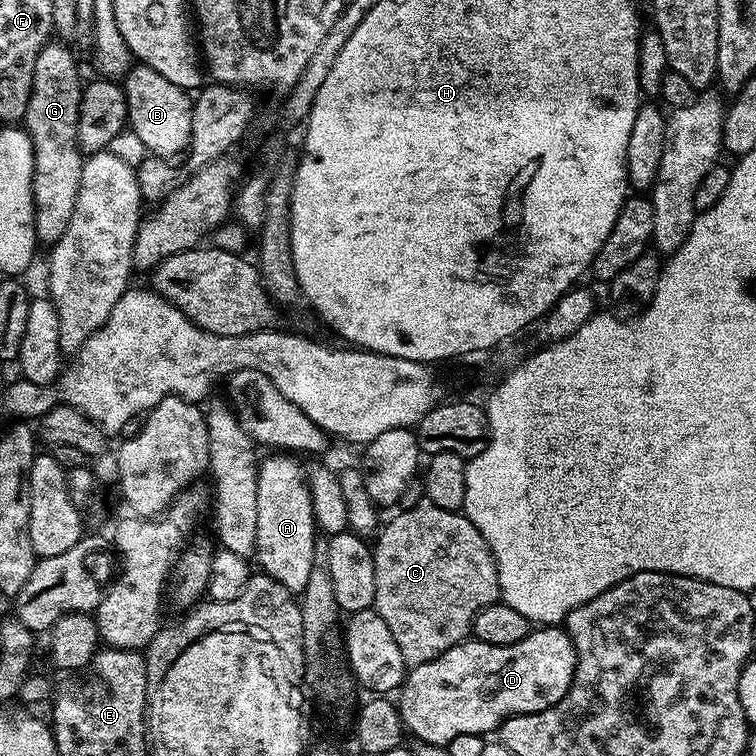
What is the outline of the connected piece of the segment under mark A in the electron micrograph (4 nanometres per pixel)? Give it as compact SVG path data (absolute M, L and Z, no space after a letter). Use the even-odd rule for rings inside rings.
M268 454L268 456L259 461L260 469L258 470L258 538L256 539L256 554L254 557L255 563L260 563L259 571L276 579L282 586L289 589L293 594L303 593L306 582L310 582L310 570L314 566L314 548L318 537L318 529L316 527L316 515L312 509L312 492L308 489L308 478L306 468L299 464L297 457L292 454Z

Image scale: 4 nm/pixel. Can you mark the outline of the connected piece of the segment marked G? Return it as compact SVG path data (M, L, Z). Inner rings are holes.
M49 42L38 54L34 62L30 102L22 121L34 150L32 193L36 207L36 238L45 246L57 244L70 226L70 214L74 214L78 202L78 186L84 165L78 142L82 79L68 48L71 47L64 42Z

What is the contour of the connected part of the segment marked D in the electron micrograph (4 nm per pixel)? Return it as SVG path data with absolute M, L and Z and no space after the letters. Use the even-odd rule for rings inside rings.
M540 626L529 631L522 642L510 646L494 646L475 638L455 644L438 658L425 664L417 664L405 675L403 687L399 689L398 707L405 729L412 732L422 744L448 745L458 734L495 733L511 716L525 716L553 708L570 690L576 677L576 647L567 631L560 626Z

